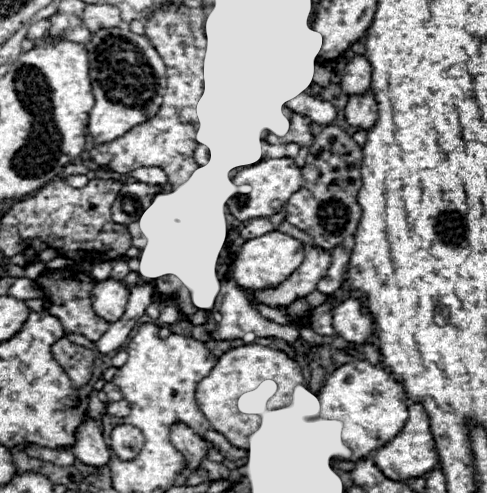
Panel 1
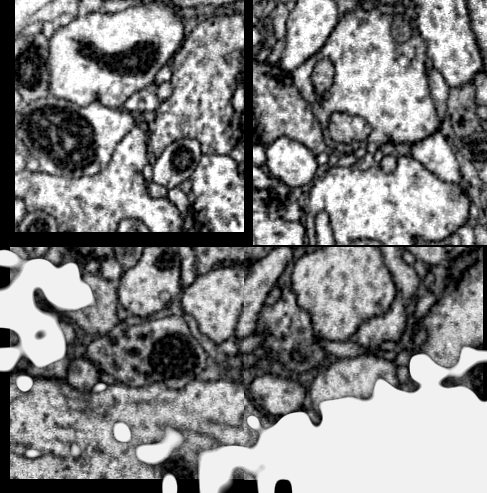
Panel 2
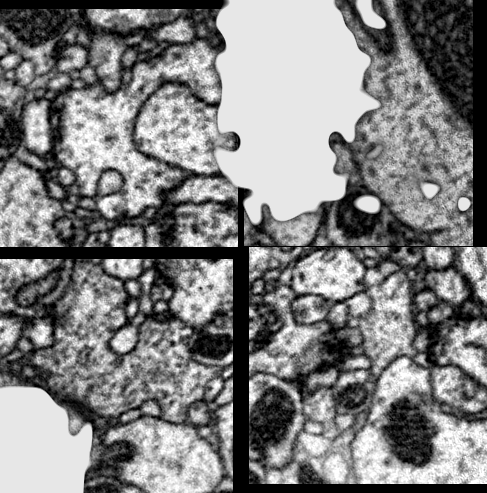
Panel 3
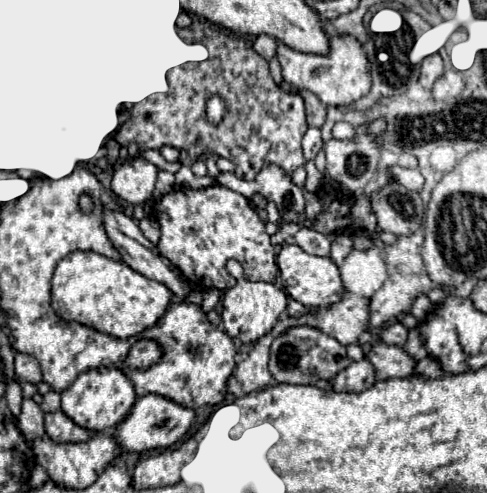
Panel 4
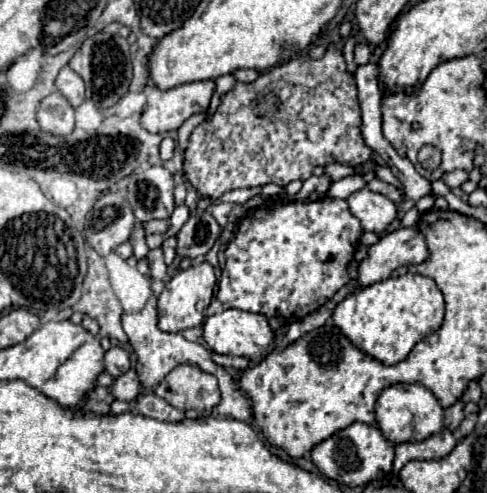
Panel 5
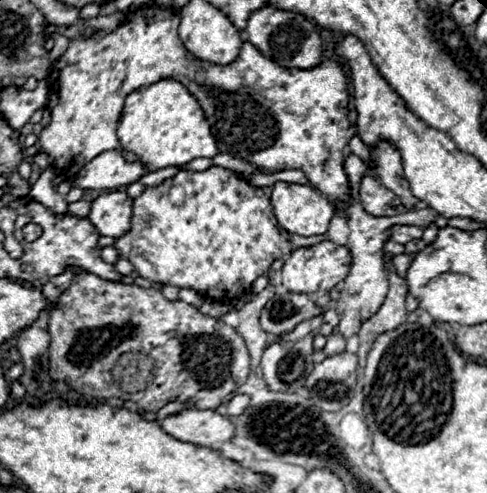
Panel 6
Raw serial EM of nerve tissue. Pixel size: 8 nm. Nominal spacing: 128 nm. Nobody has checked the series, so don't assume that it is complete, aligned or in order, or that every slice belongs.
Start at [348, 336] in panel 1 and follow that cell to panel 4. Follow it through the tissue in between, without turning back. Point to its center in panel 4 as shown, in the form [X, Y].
[152, 424]

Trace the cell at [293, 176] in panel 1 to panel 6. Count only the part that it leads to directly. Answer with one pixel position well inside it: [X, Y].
[321, 267]

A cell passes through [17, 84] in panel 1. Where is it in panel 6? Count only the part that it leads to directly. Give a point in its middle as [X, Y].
[207, 428]

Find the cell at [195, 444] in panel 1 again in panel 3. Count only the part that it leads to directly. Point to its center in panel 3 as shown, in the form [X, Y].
[106, 53]

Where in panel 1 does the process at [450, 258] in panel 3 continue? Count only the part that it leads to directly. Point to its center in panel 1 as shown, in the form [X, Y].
[362, 110]

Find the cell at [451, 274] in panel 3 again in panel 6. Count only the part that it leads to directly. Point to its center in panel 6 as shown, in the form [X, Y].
[402, 234]

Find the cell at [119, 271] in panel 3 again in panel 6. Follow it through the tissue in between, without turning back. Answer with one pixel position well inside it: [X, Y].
[112, 215]

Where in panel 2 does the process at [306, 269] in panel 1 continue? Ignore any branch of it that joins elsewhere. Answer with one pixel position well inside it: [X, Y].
[254, 283]

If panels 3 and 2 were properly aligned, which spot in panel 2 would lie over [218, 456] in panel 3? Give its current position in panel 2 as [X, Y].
[84, 106]

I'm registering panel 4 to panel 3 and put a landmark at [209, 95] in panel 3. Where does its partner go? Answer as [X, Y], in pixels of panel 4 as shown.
[91, 337]

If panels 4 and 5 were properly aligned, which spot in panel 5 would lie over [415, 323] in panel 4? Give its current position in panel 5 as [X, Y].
[95, 345]

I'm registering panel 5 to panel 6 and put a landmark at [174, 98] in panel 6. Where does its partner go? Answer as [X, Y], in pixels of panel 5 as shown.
[396, 339]

